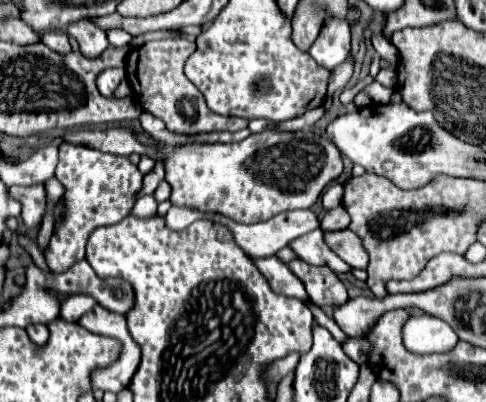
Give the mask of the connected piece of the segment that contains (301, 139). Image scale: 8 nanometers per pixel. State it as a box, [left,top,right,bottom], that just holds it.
[64,128,344,224]

